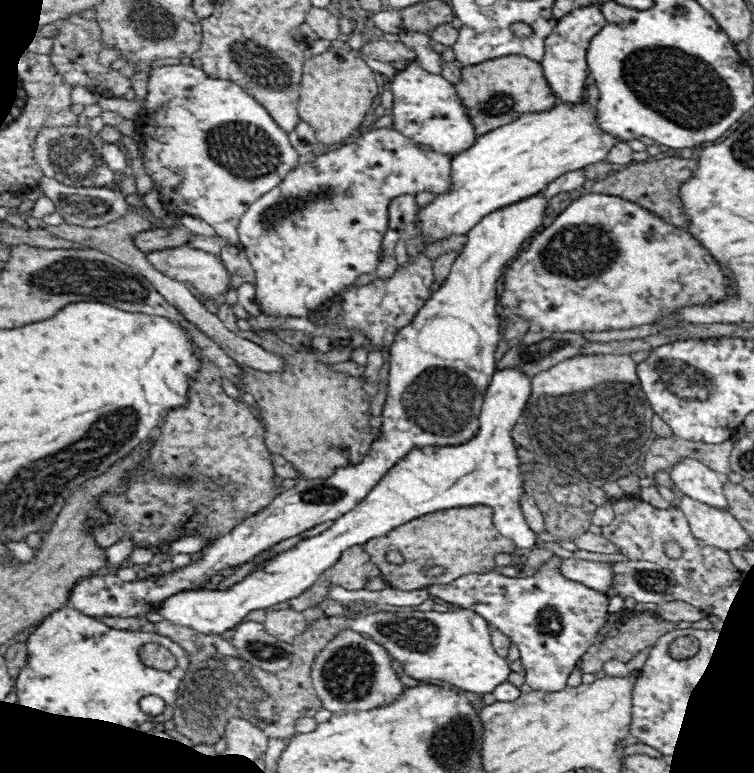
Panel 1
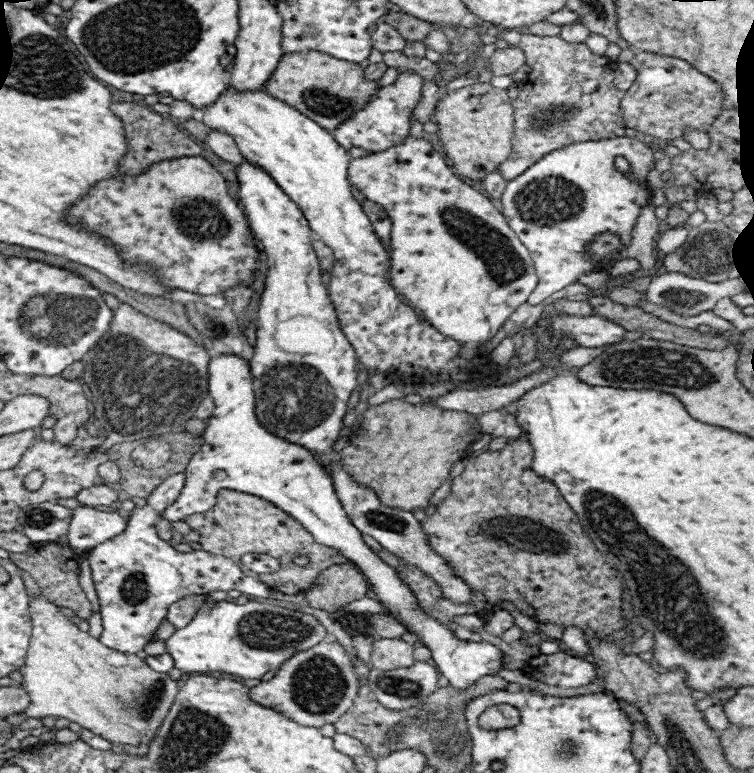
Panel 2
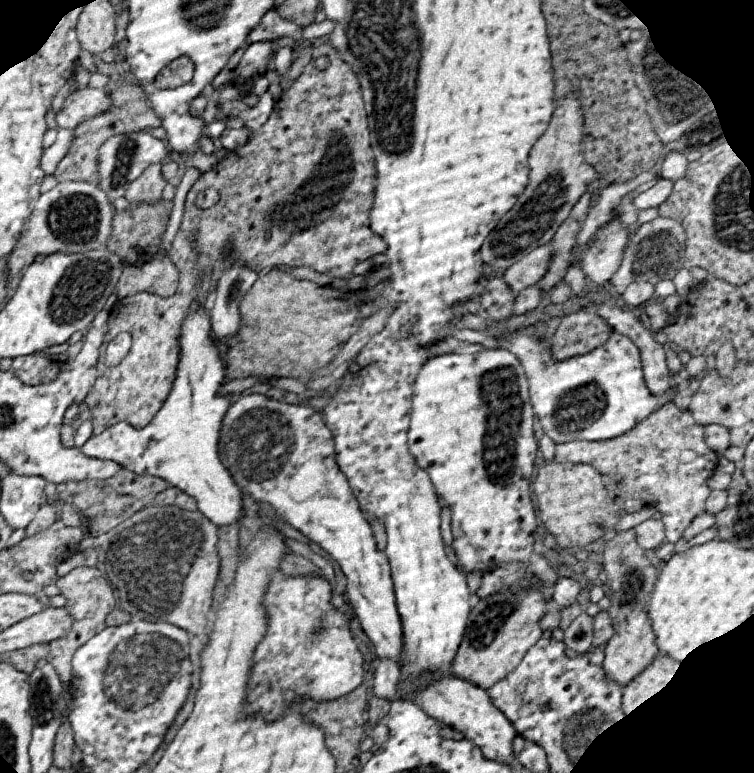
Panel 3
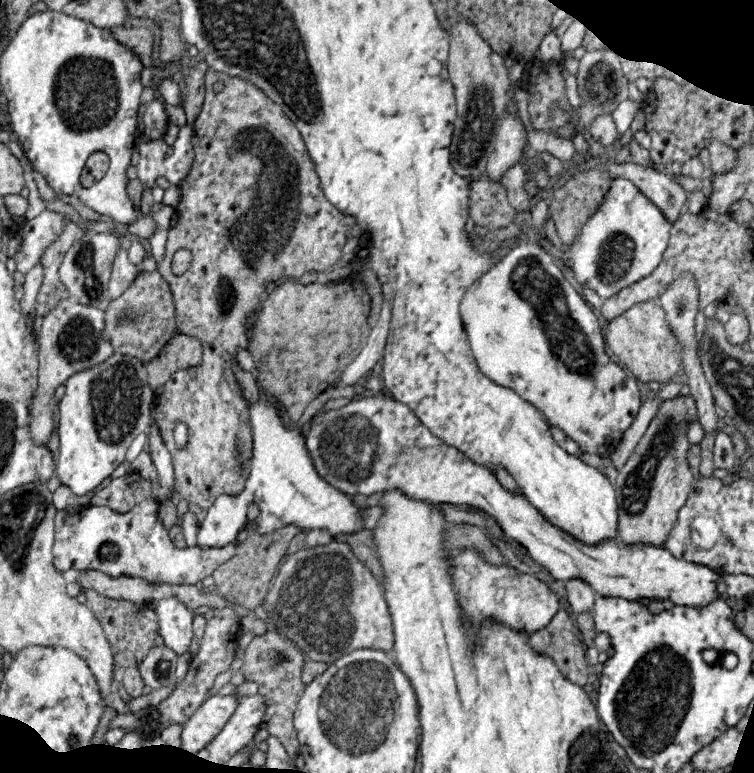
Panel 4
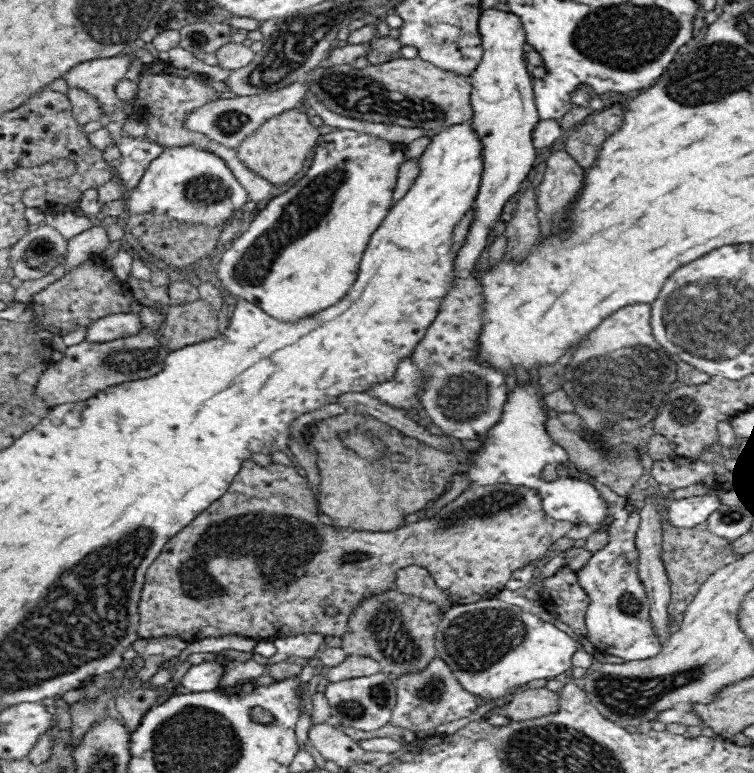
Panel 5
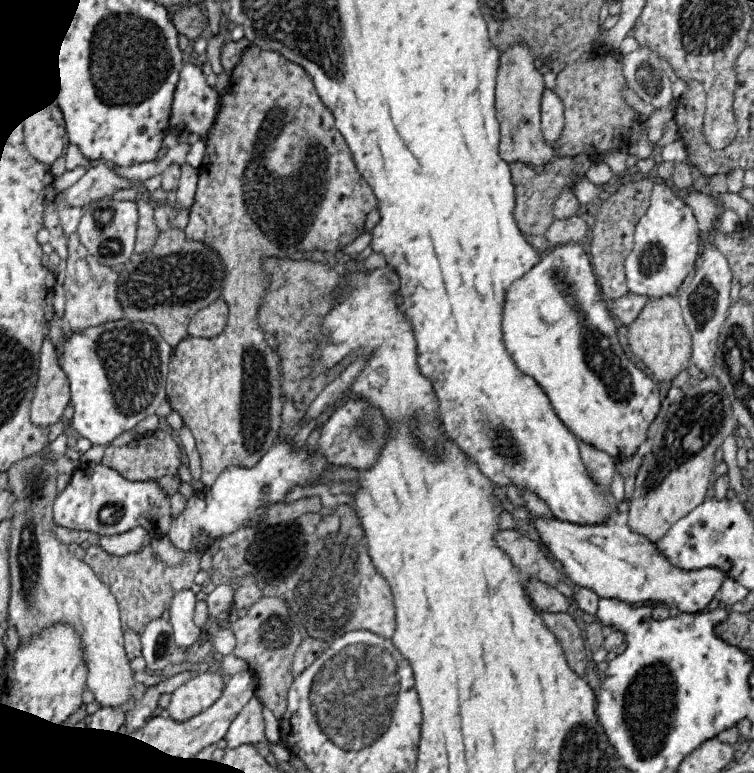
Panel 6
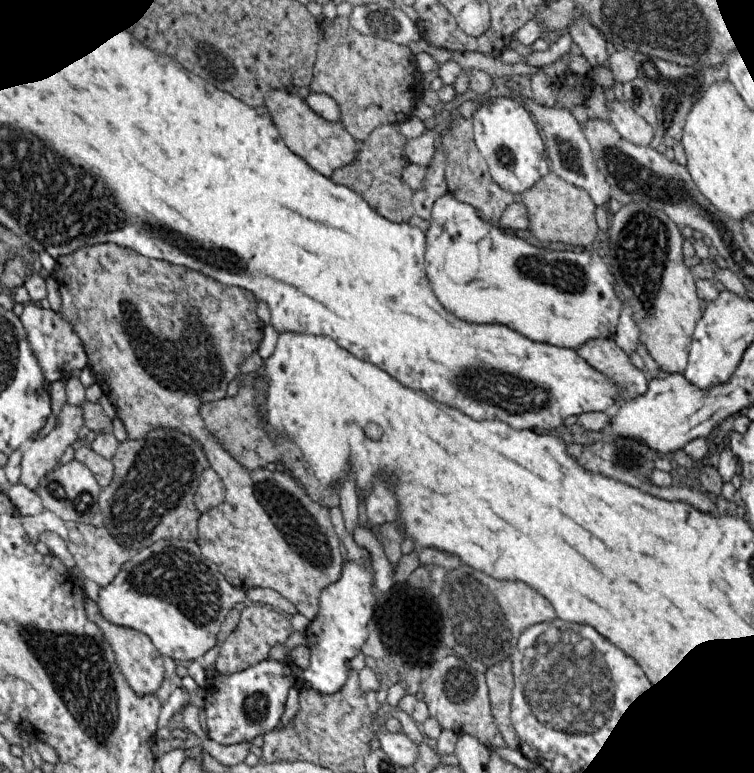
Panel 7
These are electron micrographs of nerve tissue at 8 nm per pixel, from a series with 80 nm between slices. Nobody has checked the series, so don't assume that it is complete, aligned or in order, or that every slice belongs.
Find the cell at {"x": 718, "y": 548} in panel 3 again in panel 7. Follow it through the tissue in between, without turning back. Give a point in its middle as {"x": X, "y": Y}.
{"x": 731, "y": 154}

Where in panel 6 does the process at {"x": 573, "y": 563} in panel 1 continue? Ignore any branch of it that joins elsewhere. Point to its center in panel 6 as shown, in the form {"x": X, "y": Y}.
{"x": 181, "y": 609}

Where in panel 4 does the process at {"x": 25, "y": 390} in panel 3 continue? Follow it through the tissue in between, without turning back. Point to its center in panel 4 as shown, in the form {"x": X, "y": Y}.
{"x": 135, "y": 543}

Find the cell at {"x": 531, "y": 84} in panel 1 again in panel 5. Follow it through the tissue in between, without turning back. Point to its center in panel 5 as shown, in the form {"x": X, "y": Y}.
{"x": 406, "y": 92}

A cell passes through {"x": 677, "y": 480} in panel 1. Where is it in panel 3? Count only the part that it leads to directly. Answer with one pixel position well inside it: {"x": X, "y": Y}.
{"x": 50, "y": 623}

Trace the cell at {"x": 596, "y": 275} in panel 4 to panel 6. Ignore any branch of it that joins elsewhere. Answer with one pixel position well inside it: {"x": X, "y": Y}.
{"x": 666, "y": 240}

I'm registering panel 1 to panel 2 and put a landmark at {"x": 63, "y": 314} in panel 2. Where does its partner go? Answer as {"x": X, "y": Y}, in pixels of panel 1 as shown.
{"x": 687, "y": 379}

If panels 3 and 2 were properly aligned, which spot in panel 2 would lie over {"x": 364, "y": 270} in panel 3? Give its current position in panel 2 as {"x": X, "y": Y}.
{"x": 490, "y": 446}

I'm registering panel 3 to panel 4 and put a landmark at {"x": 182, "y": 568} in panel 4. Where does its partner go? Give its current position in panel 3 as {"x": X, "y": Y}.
{"x": 52, "y": 466}

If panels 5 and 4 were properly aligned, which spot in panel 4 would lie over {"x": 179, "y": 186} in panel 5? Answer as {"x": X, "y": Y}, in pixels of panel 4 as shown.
{"x": 629, "y": 234}

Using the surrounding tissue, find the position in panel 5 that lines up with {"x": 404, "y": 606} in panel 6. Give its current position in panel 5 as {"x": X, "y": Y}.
{"x": 618, "y": 301}

